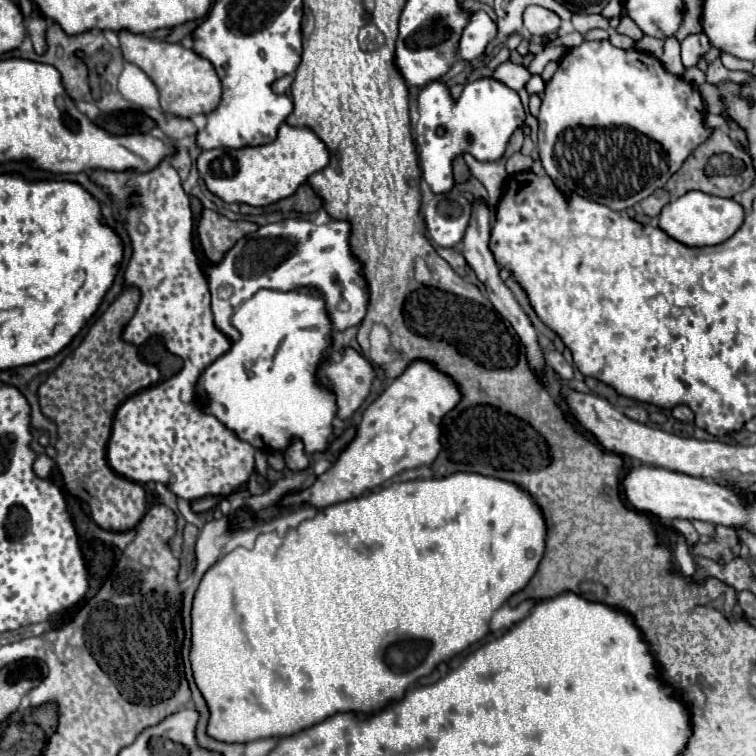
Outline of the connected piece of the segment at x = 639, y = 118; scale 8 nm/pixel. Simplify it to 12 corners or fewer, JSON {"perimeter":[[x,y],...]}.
{"perimeter":[[610,41],[566,51],[544,171],[614,211],[710,131],[696,85]]}

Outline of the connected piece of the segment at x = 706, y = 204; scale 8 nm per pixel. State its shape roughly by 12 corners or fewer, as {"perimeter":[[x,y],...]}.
{"perimeter":[[688,191],[658,227],[686,247],[720,245],[740,229],[734,199]]}

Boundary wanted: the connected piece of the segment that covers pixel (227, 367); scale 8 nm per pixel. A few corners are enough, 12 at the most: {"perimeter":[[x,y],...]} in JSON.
{"perimeter":[[260,289],[196,383],[256,449],[324,451],[332,333],[310,289]]}

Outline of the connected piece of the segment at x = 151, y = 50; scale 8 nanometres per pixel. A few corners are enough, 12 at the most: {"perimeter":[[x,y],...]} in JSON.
{"perimeter":[[118,33],[124,59],[182,119],[218,107],[210,61],[178,43]]}

